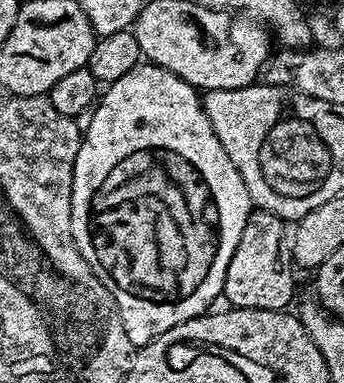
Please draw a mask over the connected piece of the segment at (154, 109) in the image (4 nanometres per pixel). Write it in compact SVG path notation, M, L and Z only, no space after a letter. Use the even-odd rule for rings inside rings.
M140 62L133 70L129 70L129 74L117 78L117 82L106 85L90 116L91 121L85 124L83 141L79 147L73 174L71 195L73 242L81 258L85 258L89 270L93 270L97 282L101 282L101 286L105 286L105 290L109 290L109 294L114 298L115 304L119 307L119 317L125 326L125 334L129 334L129 342L133 346L142 346L178 323L202 316L212 307L210 304L215 299L218 301L222 297L225 270L229 270L229 258L233 258L233 250L237 250L237 242L241 239L241 230L245 230L245 222L253 211L251 195L237 166L233 166L229 154L225 154L221 142L215 137L213 126L203 109L200 93L169 70L158 68L150 62Z

